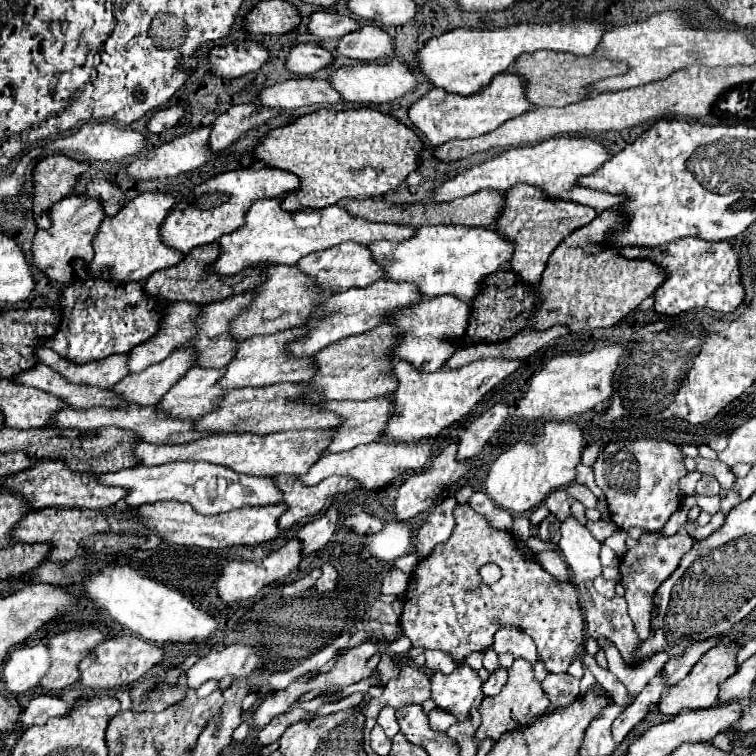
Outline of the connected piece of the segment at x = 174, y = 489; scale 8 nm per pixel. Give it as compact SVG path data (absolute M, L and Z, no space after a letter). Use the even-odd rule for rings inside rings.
M167 463L159 467L137 465L133 469L121 469L117 473L107 473L97 477L105 485L119 485L127 489L125 501L131 507L157 503L157 501L179 501L189 503L195 511L203 515L227 513L245 505L277 505L283 501L283 493L271 477L251 477L239 475L229 467L213 463Z

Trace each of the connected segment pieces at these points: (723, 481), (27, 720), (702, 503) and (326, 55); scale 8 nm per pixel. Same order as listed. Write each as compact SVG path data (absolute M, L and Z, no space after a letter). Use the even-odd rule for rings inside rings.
M703 457L697 459L697 471L705 473L705 475L713 475L719 481L721 489L729 489L735 483L735 479L737 479L733 475L733 471L725 463L721 463L721 461L709 461L709 459L703 459Z
M57 695L33 697L31 703L29 703L29 707L21 713L21 723L25 727L43 725L51 717L63 717L67 711L71 711L71 705L67 705L65 701L61 701L61 697L57 697Z
M694 493L694 496L697 497L697 506L699 506L703 511L709 513L711 516L720 510L720 496L704 496Z
M301 43L291 49L287 57L287 69L297 75L313 75L319 69L331 67L333 61L333 53L321 49L317 43Z

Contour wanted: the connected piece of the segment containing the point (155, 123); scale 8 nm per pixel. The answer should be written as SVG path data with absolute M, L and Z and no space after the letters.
M171 105L171 107L167 107L167 109L157 111L157 113L151 117L151 121L149 121L147 127L149 127L151 133L161 133L161 131L165 131L165 129L175 127L183 117L185 117L183 105Z

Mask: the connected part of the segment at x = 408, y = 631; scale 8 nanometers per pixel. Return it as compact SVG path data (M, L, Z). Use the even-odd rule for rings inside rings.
M467 503L455 507L455 529L449 541L435 547L433 553L427 559L423 559L413 571L403 603L405 607L399 625L403 629L403 635L409 637L411 645L451 653L455 661L463 661L467 655L475 651L489 649L493 645L493 635L497 633L497 629L503 625L511 625L523 629L533 637L539 649L539 659L545 663L547 673L567 673L571 661L579 655L581 643L585 639L585 619L581 613L577 591L571 585L571 581L557 581L539 565L535 557L525 555L513 531L501 531L493 527ZM487 563L497 563L503 575L493 585L485 585L479 577L479 569Z

